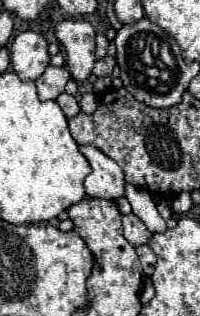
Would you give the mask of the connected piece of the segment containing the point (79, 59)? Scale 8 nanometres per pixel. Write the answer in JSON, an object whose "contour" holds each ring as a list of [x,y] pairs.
{"contour":[[[66,19],[56,25],[56,37],[66,51],[66,67],[74,81],[86,81],[96,63],[94,57],[94,27]]]}

